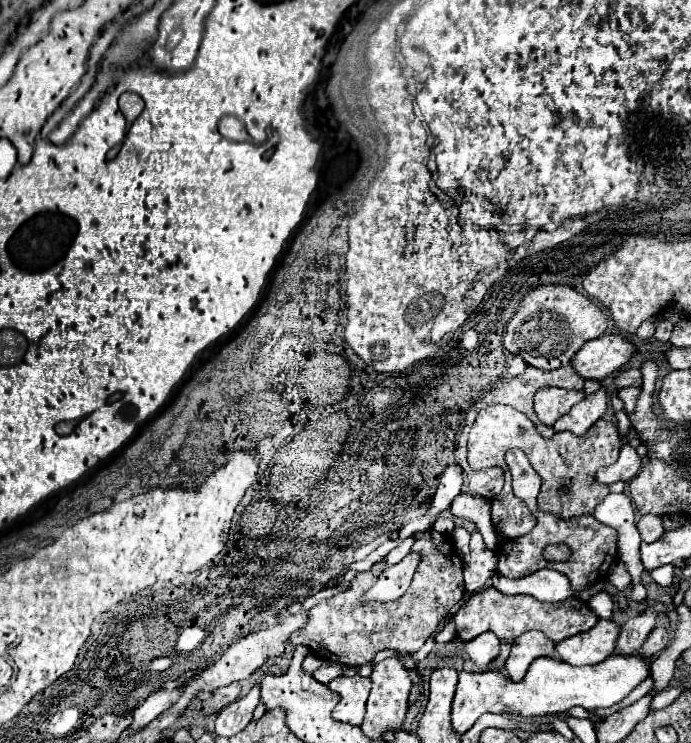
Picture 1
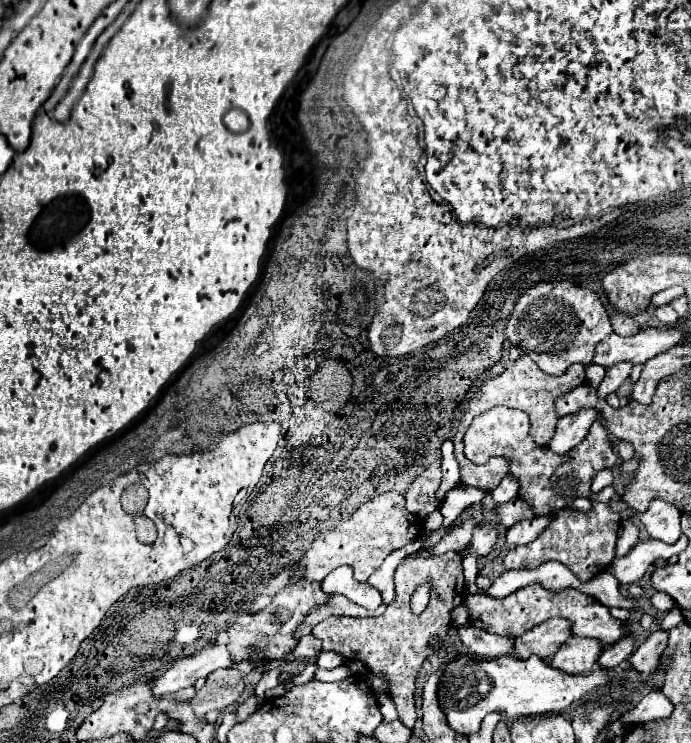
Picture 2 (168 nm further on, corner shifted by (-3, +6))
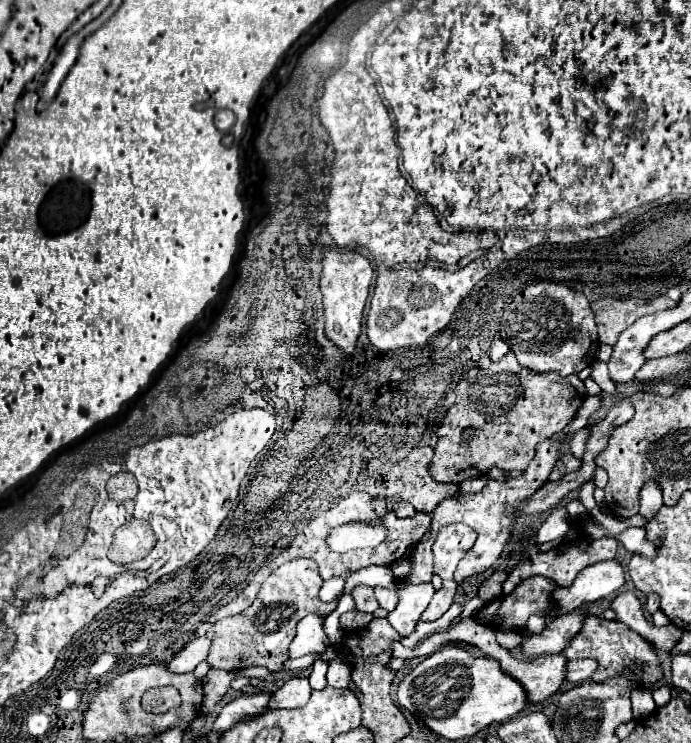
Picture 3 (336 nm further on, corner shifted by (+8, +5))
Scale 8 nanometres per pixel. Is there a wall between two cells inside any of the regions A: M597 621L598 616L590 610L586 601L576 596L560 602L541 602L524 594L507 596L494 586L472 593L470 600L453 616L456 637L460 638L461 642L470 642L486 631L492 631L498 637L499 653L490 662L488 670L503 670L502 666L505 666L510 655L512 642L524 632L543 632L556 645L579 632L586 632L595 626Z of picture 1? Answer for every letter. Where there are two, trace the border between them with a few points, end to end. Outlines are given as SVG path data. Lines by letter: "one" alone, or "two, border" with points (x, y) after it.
A: one

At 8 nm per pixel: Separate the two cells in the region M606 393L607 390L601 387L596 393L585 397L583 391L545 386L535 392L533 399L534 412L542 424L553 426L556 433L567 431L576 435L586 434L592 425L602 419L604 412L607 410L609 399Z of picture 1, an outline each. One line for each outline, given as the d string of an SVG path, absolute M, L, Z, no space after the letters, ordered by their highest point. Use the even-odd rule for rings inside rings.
M545 386L535 392L534 412L542 424L553 426L556 420L570 412L572 405L583 400L584 394L583 391Z
M603 387L596 393L584 397L581 402L572 405L568 414L561 416L553 424L553 429L558 432L572 432L572 434L586 434L592 425L595 425L599 419L602 419L604 412L609 405L607 390Z

